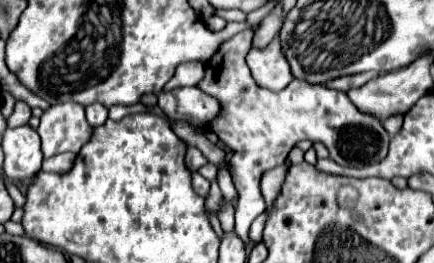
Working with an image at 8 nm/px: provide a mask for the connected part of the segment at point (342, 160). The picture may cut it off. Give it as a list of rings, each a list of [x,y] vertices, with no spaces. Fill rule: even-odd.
[[[251,30],[235,34],[231,40],[221,44],[217,54],[205,66],[205,78],[199,82],[199,88],[221,102],[219,116],[209,124],[209,130],[219,136],[231,150],[231,164],[239,192],[239,206],[235,210],[235,232],[239,238],[249,244],[249,226],[251,222],[265,212],[265,200],[259,188],[261,176],[277,166],[283,166],[287,154],[299,140],[323,142],[329,150],[331,160],[341,166],[367,166],[379,162],[389,152],[391,136],[383,128],[381,120],[367,116],[351,104],[345,92],[337,92],[325,86],[309,84],[305,80],[293,80],[285,90],[271,92],[257,86],[253,80],[245,56],[251,50]],[[221,66],[221,68],[219,68]],[[283,130],[287,130],[283,146]]]

